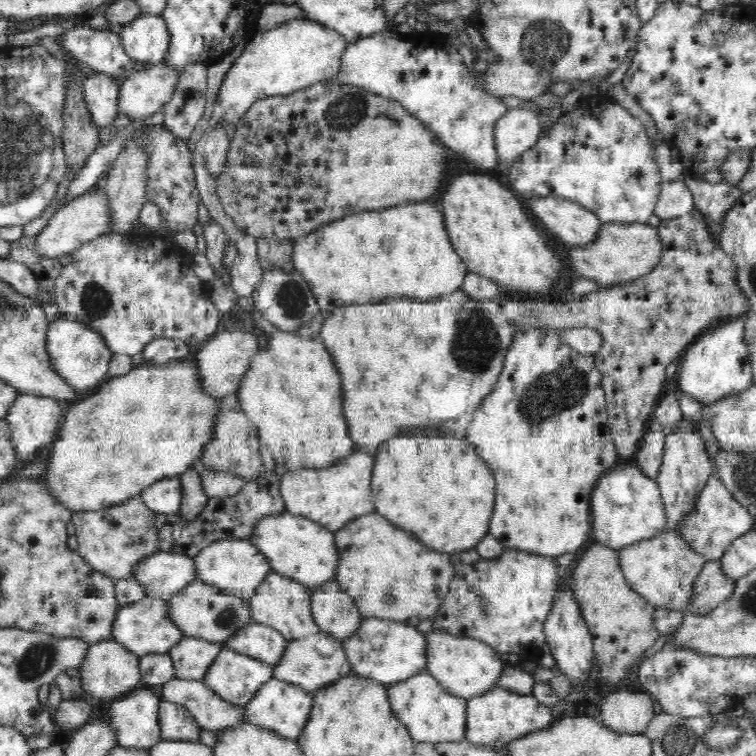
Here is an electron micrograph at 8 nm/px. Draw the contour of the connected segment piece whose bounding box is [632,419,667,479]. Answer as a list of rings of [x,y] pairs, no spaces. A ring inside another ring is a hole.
[[[651,419],[648,422],[646,432],[642,435],[635,458],[632,460],[648,478],[655,479],[663,464],[666,436],[658,421]]]

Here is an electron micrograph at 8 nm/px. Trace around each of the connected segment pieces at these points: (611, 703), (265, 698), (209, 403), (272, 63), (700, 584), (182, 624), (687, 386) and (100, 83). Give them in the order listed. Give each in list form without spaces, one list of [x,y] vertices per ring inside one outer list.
[[[629,688],[615,691],[602,702],[603,724],[617,733],[641,734],[654,718],[653,697]]]
[[[273,676],[256,691],[254,698],[244,705],[244,717],[246,718],[245,721],[250,724],[269,729],[284,739],[296,741],[303,733],[304,727],[311,717],[313,704],[313,693]]]
[[[170,360],[164,363],[142,363],[138,368],[130,370],[128,374],[119,377],[111,377],[108,384],[103,384],[98,390],[98,394],[86,397],[82,402],[73,404],[72,407],[63,416],[62,424],[59,426],[59,433],[52,444],[52,450],[48,455],[48,462],[45,472],[40,475],[40,479],[46,481],[46,485],[66,507],[71,511],[78,510],[100,510],[101,507],[112,506],[113,504],[123,503],[125,499],[132,498],[134,495],[140,495],[141,492],[150,486],[153,482],[159,481],[166,477],[176,477],[186,473],[192,466],[198,465],[199,458],[203,456],[204,446],[210,444],[214,438],[214,424],[216,416],[219,414],[220,398],[214,397],[205,392],[202,375],[200,375],[200,366],[196,366],[190,360]]]
[[[307,18],[289,19],[267,31],[254,30],[242,56],[226,72],[224,84],[219,88],[224,110],[222,122],[236,124],[236,118],[242,120],[243,114],[260,99],[295,93],[322,81],[335,82],[347,44],[339,31]]]
[[[719,559],[707,561],[696,577],[690,609],[684,610],[684,613],[705,614],[714,610],[721,602],[732,596],[736,583],[736,579],[728,578],[723,573]]]
[[[199,578],[168,601],[170,601],[170,617],[183,631],[184,637],[226,644],[236,633],[254,622],[251,618],[250,599],[222,592],[218,586],[204,583]]]
[[[746,314],[744,318],[736,318],[732,322],[726,322],[724,326],[714,327],[689,345],[682,358],[682,365],[678,367],[680,390],[708,406],[754,385],[748,348],[744,342],[744,326],[748,318]]]
[[[92,73],[83,80],[84,100],[98,130],[116,120],[119,90],[118,81],[104,73]]]

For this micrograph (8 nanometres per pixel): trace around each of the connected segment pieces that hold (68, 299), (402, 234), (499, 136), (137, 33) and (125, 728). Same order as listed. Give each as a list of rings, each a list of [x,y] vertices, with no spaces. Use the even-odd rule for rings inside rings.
[[[131,231],[124,234],[112,234],[99,236],[94,240],[84,242],[79,248],[71,255],[72,262],[68,266],[64,267],[60,276],[54,284],[54,296],[53,304],[58,308],[59,318],[81,320],[88,327],[99,331],[103,335],[106,345],[110,347],[113,354],[127,354],[128,356],[136,356],[144,350],[144,346],[148,342],[152,342],[154,338],[180,338],[188,342],[193,349],[197,349],[201,344],[207,341],[211,336],[214,336],[218,329],[221,328],[220,312],[216,309],[214,302],[211,299],[204,300],[206,294],[204,294],[204,281],[199,279],[196,274],[188,268],[188,258],[184,254],[180,254],[176,250],[176,246],[166,244],[160,240],[160,238],[148,238],[148,246],[146,246],[146,236],[144,233],[138,231]]]
[[[420,202],[414,206],[386,208],[380,214],[362,211],[348,218],[332,221],[318,228],[316,232],[307,233],[294,241],[292,260],[294,269],[310,285],[320,310],[328,312],[348,304],[378,302],[382,298],[406,296],[426,300],[456,293],[461,290],[469,271],[456,254],[455,247],[452,248],[450,244],[442,216],[438,206]],[[384,240],[410,240],[410,242],[394,242],[390,248],[384,248]]]
[[[532,107],[508,109],[495,122],[495,147],[500,168],[518,162],[538,142],[542,126]]]
[[[141,14],[123,25],[119,35],[126,55],[144,64],[164,60],[171,44],[167,23],[158,14]]]
[[[136,689],[114,700],[110,715],[119,732],[119,747],[148,750],[163,740],[159,728],[161,701],[149,689]]]

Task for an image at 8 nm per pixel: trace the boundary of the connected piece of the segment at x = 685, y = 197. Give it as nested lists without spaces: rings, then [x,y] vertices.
[[[682,180],[662,182],[655,214],[663,220],[678,218],[695,208],[690,187]]]

